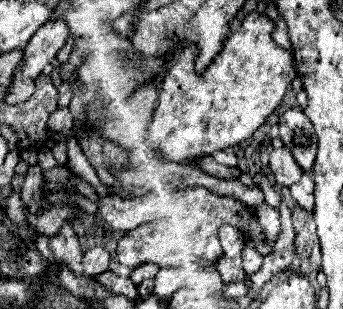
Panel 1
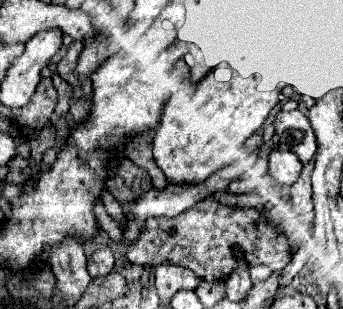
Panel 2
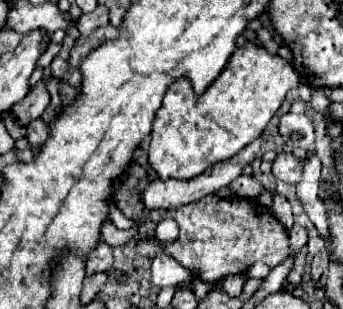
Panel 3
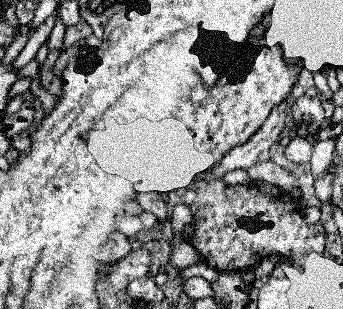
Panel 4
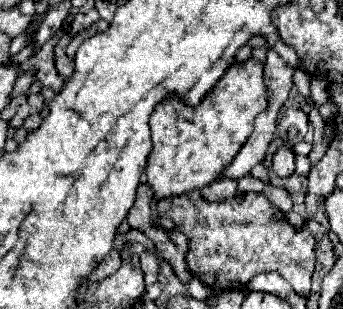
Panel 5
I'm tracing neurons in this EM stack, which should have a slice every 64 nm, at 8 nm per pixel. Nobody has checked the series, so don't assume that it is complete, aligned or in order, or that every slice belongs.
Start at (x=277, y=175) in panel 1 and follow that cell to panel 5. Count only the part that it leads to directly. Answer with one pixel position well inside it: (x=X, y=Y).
(x=284, y=161)

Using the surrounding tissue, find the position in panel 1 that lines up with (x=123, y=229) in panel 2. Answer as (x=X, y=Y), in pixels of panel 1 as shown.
(x=121, y=230)

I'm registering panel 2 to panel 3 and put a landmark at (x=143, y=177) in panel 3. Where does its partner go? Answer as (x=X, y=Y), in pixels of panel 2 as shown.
(x=147, y=182)

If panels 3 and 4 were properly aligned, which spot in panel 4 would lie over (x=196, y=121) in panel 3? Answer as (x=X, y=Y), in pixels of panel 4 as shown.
(x=209, y=106)

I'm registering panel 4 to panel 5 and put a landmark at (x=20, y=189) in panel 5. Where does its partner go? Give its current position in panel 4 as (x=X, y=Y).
(x=7, y=203)

